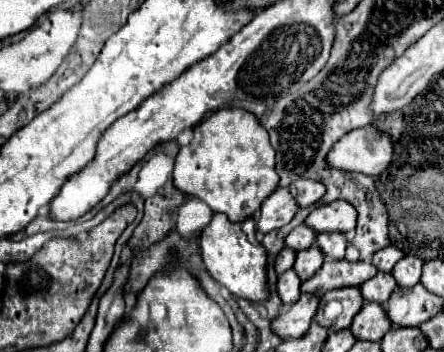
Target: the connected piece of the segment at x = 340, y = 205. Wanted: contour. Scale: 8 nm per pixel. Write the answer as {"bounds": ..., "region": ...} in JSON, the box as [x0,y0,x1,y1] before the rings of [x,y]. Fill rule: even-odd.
{"bounds":[305,199,357,233],"region":[[[337,199],[313,209],[305,219],[305,223],[319,233],[325,233],[325,231],[347,233],[357,225],[357,211],[349,201]]]}

